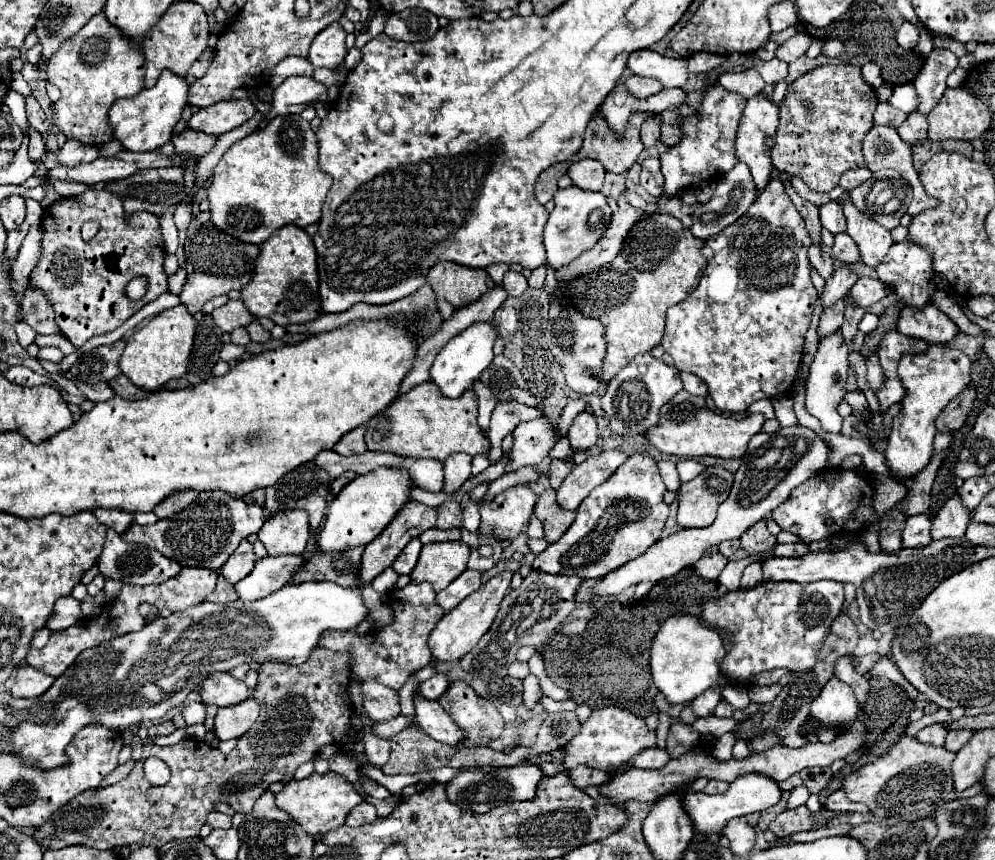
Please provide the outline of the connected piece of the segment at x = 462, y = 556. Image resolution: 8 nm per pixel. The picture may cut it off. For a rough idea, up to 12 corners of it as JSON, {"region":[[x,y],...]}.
{"region":[[463,541],[425,545],[411,581],[443,591],[467,569]]}

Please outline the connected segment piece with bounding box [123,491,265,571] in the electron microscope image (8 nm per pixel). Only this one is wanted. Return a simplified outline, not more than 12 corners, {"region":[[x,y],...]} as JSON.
{"region":[[203,491],[123,539],[183,567],[217,571],[265,513],[223,491]]}

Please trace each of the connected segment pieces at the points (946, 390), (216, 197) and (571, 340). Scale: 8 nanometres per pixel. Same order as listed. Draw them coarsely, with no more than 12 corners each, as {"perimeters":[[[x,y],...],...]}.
{"perimeters":[[[953,347],[903,355],[885,449],[897,479],[933,455],[939,411],[971,381]],[[301,115],[213,169],[215,227],[261,245],[317,223],[333,177]],[[553,267],[547,345],[567,385],[595,393],[605,331],[557,295]]]}

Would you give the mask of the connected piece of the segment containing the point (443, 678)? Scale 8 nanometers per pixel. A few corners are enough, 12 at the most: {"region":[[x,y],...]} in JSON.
{"region":[[437,673],[419,687],[423,699],[439,699],[449,687],[445,673]]}

